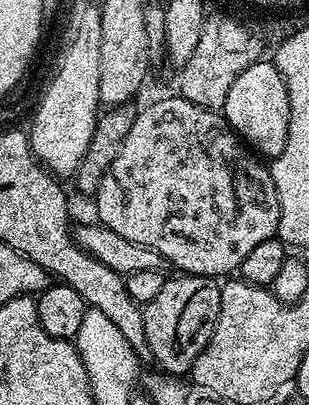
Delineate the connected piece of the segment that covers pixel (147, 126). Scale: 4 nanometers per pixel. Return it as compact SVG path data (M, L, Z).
M181 96L173 97L162 98L159 102L152 103L151 106L145 107L143 105L139 109L136 120L132 124L131 130L128 131L128 137L124 139L124 148L120 148L120 156L116 156L116 160L112 160L104 180L100 180L100 188L96 195L96 201L98 201L97 221L101 225L107 226L112 232L124 236L124 240L132 240L132 244L144 244L148 248L152 248L169 265L171 262L176 268L175 271L202 274L205 278L213 279L217 279L218 274L230 276L241 267L244 256L248 256L248 252L252 252L252 248L256 248L256 244L277 235L280 200L276 196L276 184L272 180L267 163L235 134L230 123L219 111L200 108Z

